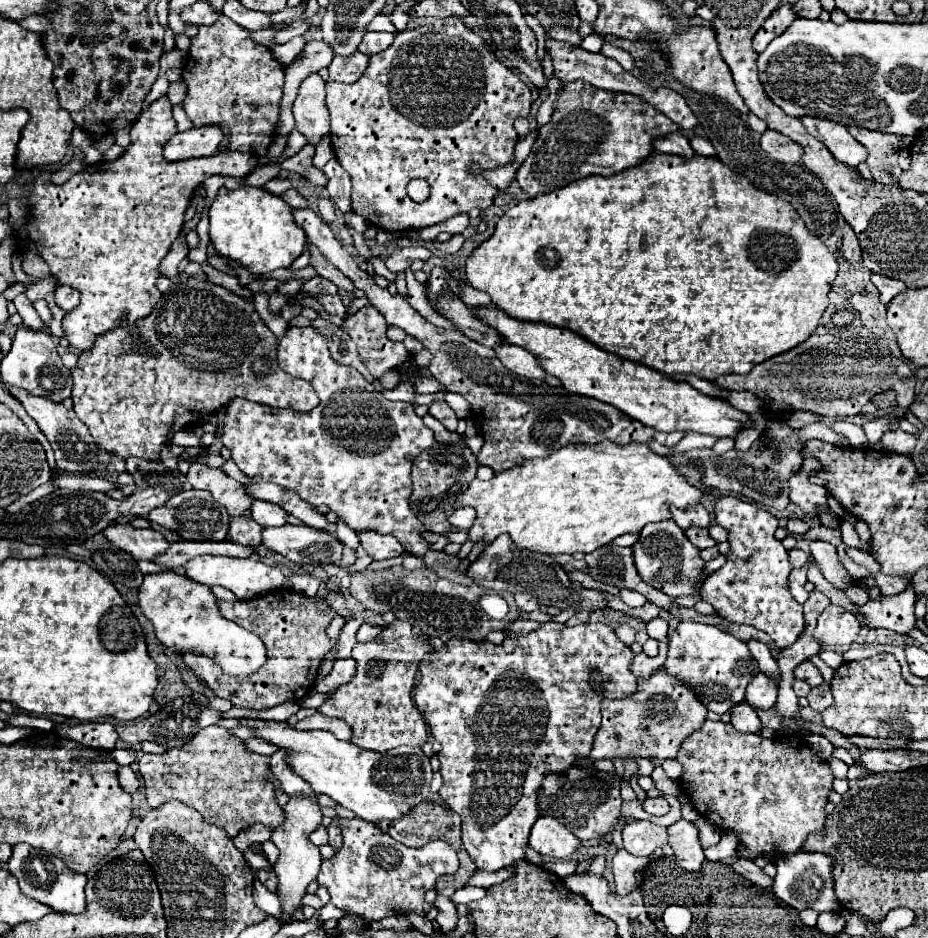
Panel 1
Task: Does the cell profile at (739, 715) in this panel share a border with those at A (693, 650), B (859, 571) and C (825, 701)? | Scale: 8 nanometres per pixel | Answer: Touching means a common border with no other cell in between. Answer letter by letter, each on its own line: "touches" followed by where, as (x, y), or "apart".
A: touches (737, 704)
B: apart
C: apart

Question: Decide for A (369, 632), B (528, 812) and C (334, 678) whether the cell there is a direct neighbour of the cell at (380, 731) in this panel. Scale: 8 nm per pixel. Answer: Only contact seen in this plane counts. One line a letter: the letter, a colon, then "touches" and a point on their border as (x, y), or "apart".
A: touches (374, 639)
B: touches (413, 696)
C: touches (351, 678)

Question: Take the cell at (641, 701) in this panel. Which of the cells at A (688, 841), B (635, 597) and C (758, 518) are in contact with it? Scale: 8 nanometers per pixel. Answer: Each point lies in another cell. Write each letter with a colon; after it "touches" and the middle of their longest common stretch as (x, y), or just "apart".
A: apart
B: apart
C: apart

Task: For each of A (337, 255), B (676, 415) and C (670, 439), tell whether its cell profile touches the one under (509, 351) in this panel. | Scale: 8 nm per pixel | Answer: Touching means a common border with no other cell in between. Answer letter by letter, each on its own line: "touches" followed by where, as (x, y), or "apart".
A: touches (512, 371)
B: touches (530, 352)
C: apart

